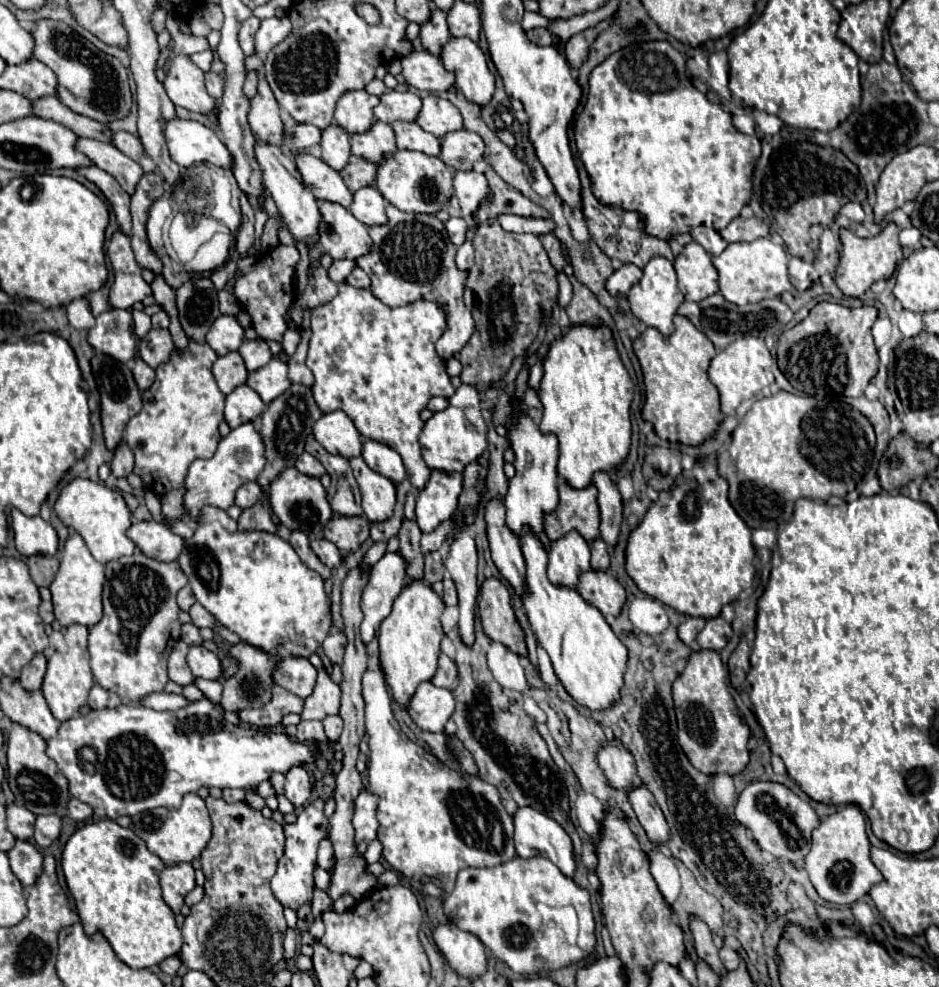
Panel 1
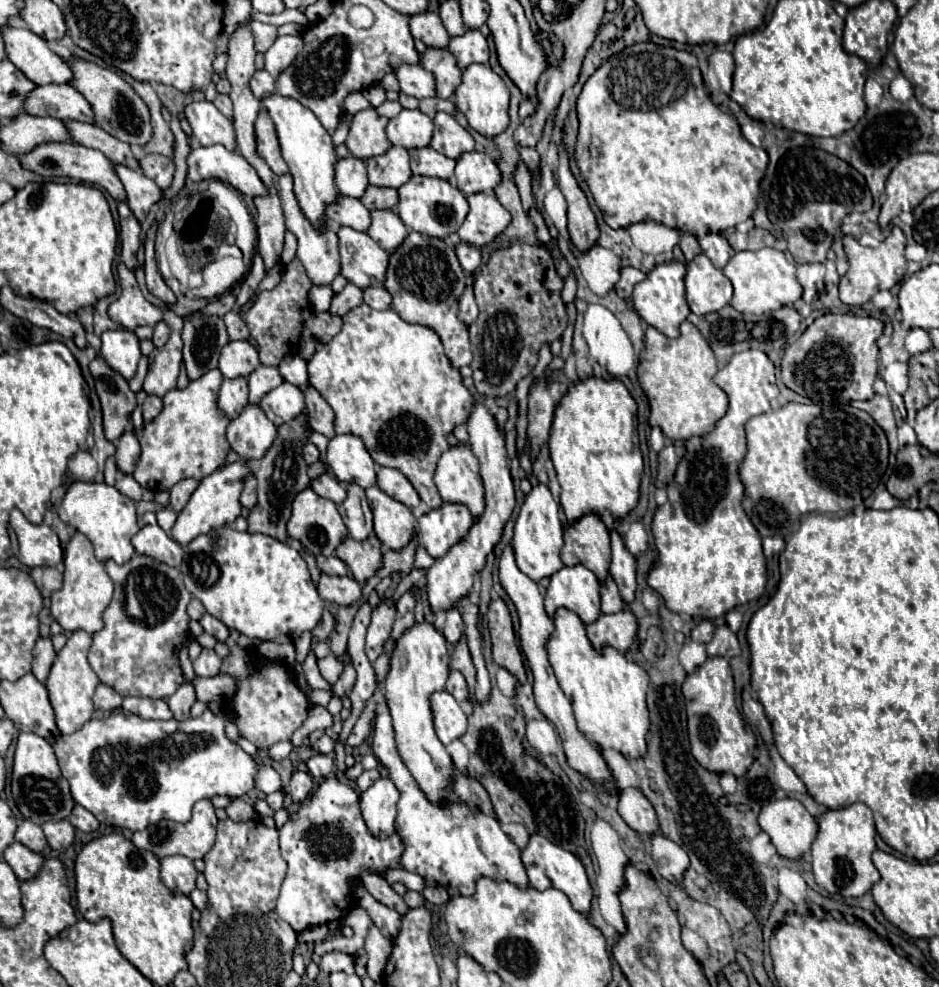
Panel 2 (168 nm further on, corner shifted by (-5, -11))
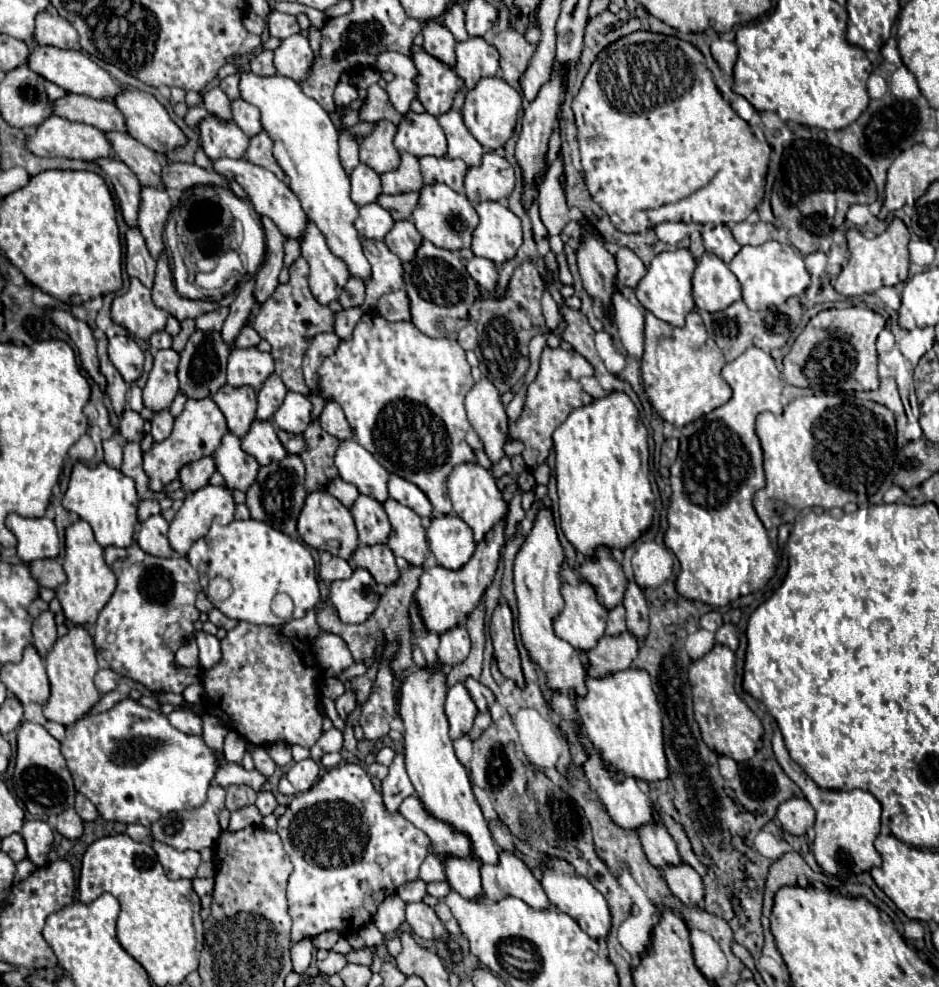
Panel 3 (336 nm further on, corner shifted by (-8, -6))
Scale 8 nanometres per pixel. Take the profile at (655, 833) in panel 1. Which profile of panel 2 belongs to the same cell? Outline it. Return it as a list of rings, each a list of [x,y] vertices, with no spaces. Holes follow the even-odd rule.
[[[662,833],[650,835],[650,845],[652,845],[652,859],[656,861],[660,875],[668,881],[682,883],[684,871],[690,863],[686,851]]]

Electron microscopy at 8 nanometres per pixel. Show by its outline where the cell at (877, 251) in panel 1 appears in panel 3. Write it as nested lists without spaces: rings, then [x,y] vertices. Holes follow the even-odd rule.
[[[893,218],[889,228],[871,240],[865,238],[859,230],[847,230],[847,242],[849,242],[851,258],[835,282],[835,290],[841,296],[853,298],[853,296],[861,296],[861,294],[871,294],[871,292],[879,290],[881,286],[895,286],[895,284],[907,280],[909,230],[901,218]]]

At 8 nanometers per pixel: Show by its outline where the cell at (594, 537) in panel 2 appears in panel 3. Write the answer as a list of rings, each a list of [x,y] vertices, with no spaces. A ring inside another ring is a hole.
[[[599,548],[595,552],[597,560],[585,560],[579,566],[579,572],[587,584],[591,584],[597,592],[599,602],[611,610],[623,602],[623,594],[627,590],[627,578],[621,566],[613,560],[609,548]]]

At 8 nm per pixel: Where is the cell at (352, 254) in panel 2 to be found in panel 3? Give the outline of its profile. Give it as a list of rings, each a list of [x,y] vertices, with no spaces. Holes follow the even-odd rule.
[[[363,238],[363,252],[373,268],[373,276],[365,284],[367,296],[361,308],[365,314],[377,314],[377,300],[387,292],[403,288],[403,264],[381,240]]]

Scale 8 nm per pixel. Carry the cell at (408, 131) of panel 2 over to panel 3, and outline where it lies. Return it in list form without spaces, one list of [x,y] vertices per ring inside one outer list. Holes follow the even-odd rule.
[[[409,112],[397,128],[395,148],[399,152],[409,152],[417,158],[423,156],[441,158],[447,154],[447,140],[435,116],[427,112],[425,114]]]

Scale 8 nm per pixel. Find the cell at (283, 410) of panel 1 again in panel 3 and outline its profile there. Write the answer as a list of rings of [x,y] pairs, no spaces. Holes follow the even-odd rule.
[[[287,456],[281,462],[273,462],[269,466],[259,468],[259,474],[257,474],[253,486],[245,492],[245,504],[251,512],[251,518],[263,520],[289,536],[297,534],[297,518],[299,518],[299,512],[301,512],[301,508],[305,504],[305,496],[307,496],[305,488],[303,488],[303,476],[305,476],[305,468],[303,468],[303,462],[299,460],[299,456]]]

